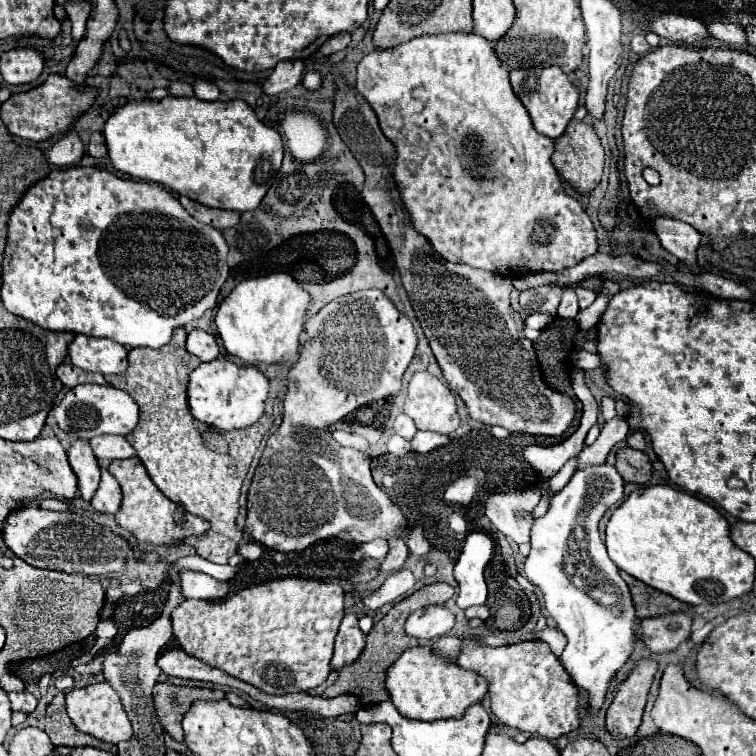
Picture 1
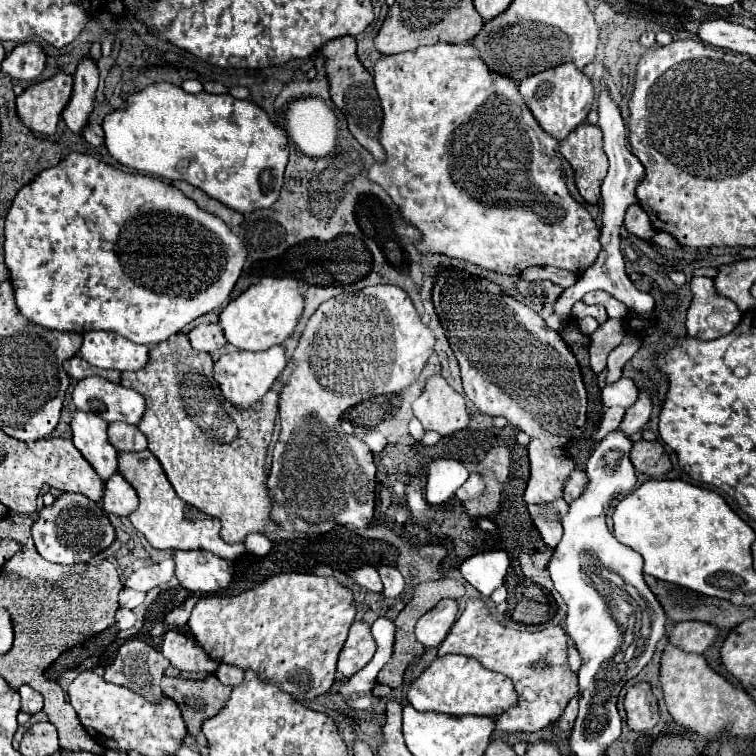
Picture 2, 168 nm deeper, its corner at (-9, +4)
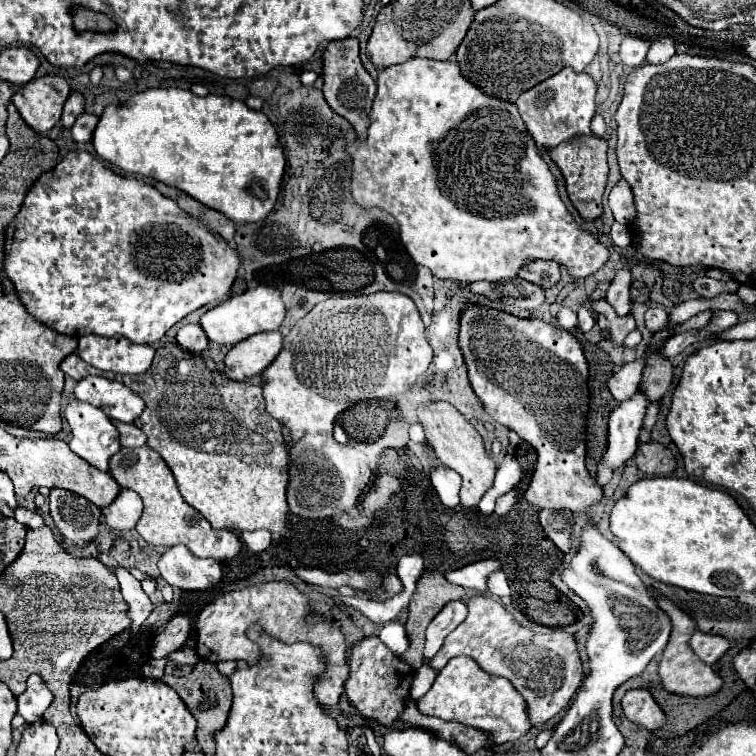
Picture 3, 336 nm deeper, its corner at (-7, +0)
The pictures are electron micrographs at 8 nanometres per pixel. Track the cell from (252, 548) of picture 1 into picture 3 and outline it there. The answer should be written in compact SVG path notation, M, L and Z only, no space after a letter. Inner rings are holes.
M255 530L255 532L243 532L241 534L245 546L251 550L251 552L263 552L267 550L267 546L271 544L271 534L267 530Z

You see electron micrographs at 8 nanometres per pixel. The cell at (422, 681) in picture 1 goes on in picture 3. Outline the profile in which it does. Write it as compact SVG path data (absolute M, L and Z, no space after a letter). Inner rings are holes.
M467 656L451 658L447 666L437 672L435 684L423 698L419 698L417 708L427 716L437 716L447 722L461 722L465 726L481 728L491 734L495 744L517 740L531 728L527 720L525 700L513 688L513 684L507 678L485 674L477 666L477 662Z

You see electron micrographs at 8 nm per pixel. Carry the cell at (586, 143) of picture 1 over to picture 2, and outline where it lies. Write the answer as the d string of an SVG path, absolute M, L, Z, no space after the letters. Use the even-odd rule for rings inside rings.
M583 122L565 140L559 142L559 152L575 172L579 194L589 204L601 200L601 182L607 174L607 154L603 152L601 128Z

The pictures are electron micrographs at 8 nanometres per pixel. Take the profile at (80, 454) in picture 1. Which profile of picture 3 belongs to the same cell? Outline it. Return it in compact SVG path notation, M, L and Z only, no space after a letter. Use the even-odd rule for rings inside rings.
M73 400L65 408L71 426L71 450L101 472L109 472L109 460L119 452L119 432L95 406Z

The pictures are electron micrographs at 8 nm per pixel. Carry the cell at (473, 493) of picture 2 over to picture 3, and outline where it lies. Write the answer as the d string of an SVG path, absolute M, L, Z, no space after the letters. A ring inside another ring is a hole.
M423 402L417 408L417 416L425 430L427 442L433 446L439 460L445 466L449 466L461 474L461 478L463 478L463 486L461 486L461 494L459 494L461 504L467 508L475 508L479 504L479 500L483 498L483 494L491 488L495 472L497 472L495 462L489 458L489 454L485 454L479 432L449 402Z

